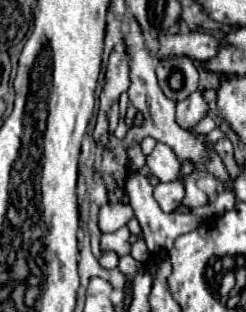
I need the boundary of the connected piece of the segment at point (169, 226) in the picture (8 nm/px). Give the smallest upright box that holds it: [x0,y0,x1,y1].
[127,173,201,255]

